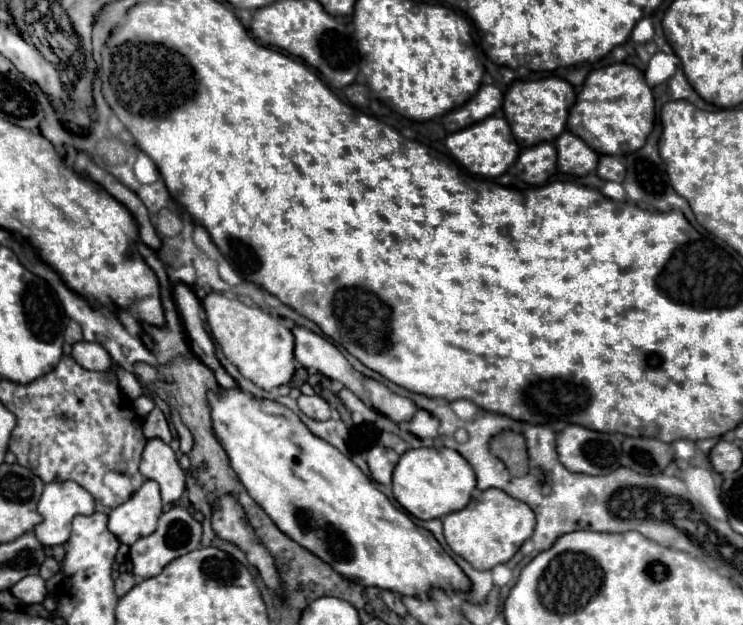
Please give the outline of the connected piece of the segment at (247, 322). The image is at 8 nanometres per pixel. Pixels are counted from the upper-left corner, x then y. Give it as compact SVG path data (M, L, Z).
M210 292L202 300L206 322L224 356L240 370L242 376L254 380L258 388L272 390L288 384L294 374L294 336L292 332L274 320L270 314L256 306L246 306L238 298L226 298L220 292Z

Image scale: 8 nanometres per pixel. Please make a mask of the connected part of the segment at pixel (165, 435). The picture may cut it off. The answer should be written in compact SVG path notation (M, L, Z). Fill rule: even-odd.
M154 408L148 418L144 420L144 436L146 438L160 438L166 444L170 444L172 434L170 434L170 426L166 422L166 416L162 414L160 408Z

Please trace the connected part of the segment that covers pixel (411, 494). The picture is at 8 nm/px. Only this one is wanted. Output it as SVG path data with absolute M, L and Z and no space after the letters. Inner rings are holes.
M414 448L406 450L392 476L392 492L398 504L420 520L442 518L450 512L462 510L476 488L476 476L470 464L452 448Z

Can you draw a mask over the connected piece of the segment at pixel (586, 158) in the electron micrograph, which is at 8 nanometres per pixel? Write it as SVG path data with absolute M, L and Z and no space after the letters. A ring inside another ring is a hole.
M570 130L562 132L556 140L558 150L558 168L572 176L586 176L596 170L598 154Z

